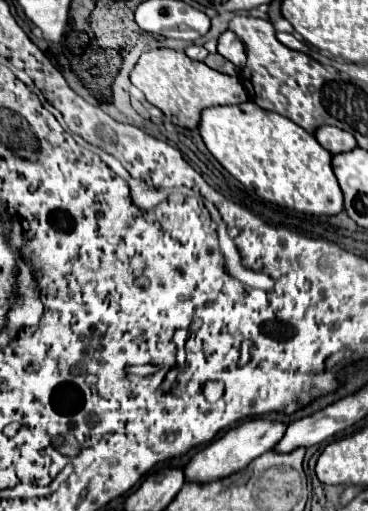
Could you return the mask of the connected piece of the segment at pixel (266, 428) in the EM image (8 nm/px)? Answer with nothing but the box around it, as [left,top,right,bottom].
[183,420,285,482]

